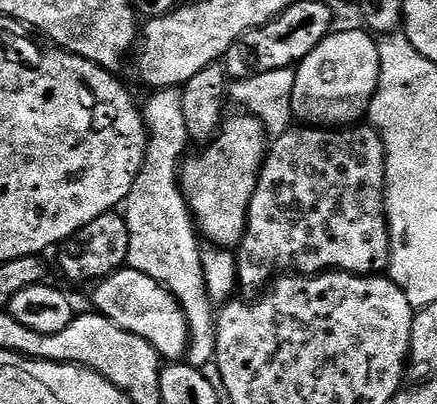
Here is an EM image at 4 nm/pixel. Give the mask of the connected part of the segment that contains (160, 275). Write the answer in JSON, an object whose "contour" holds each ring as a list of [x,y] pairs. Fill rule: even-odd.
{"contour":[[[175,87],[173,89],[160,89],[149,94],[151,97],[146,103],[146,109],[144,105],[144,120],[146,122],[146,132],[148,134],[148,144],[146,146],[146,158],[142,160],[142,170],[138,173],[138,177],[134,180],[134,186],[132,191],[126,197],[124,202],[124,216],[128,223],[128,259],[126,265],[131,269],[140,271],[144,275],[148,275],[152,279],[156,279],[159,285],[163,285],[170,294],[172,294],[177,301],[182,302],[182,309],[186,312],[186,317],[189,319],[191,328],[191,342],[188,350],[189,364],[195,367],[206,367],[206,364],[215,360],[214,355],[214,339],[216,336],[216,309],[210,300],[210,292],[206,286],[206,279],[204,277],[204,267],[202,266],[202,254],[204,252],[203,246],[198,246],[200,242],[200,233],[196,228],[196,222],[190,212],[188,206],[186,206],[186,196],[182,193],[182,186],[180,184],[180,166],[184,160],[184,154],[187,152],[186,145],[191,144],[190,137],[188,135],[187,124],[184,123],[184,99],[182,98],[182,89]]]}

